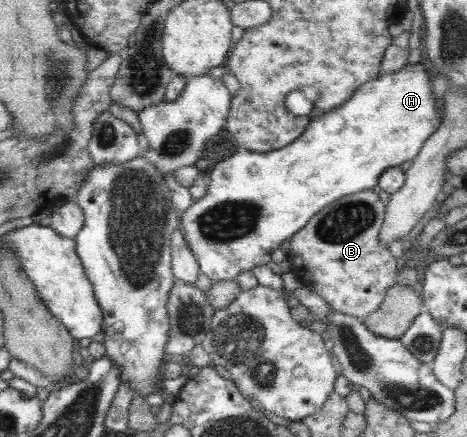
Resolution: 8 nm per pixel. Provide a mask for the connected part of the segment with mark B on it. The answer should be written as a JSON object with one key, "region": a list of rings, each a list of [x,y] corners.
{"region":[[[363,190],[352,195],[339,197],[322,207],[303,229],[298,229],[289,239],[287,260],[293,266],[295,277],[307,289],[314,291],[327,303],[330,309],[352,315],[358,319],[367,317],[380,306],[385,292],[395,282],[401,261],[397,260],[378,240],[378,231],[384,218],[384,203],[371,190]]]}

